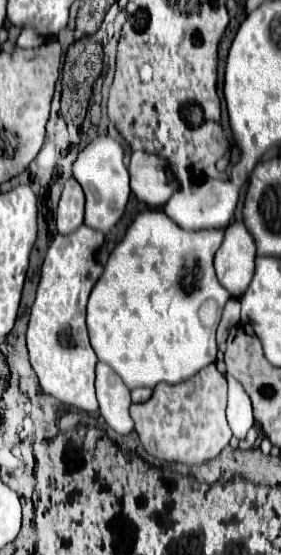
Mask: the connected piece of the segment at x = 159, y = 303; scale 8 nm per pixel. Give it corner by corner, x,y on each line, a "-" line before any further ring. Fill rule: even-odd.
154,209
154,211
146,211
146,213
140,213
134,223
128,227
124,239
114,247
114,251
110,253
108,257
108,263
104,267
104,273
102,277
98,279
96,287
92,289
90,293
90,301
88,301
88,333
90,333
90,341
92,341
92,347
98,355
100,361
108,363
122,379
124,383
130,387
130,389
136,389
136,387
156,387
158,383
170,383
170,385
176,385
176,383
182,383
186,381
188,377
192,377
194,373
198,373
202,367
210,365
216,361
216,355
218,355
218,347
216,347
216,330
220,321
220,313
222,313
222,307
226,305
226,301
230,299
228,291
218,283
216,279
216,273
214,273
214,253
218,251
220,243
222,243
222,235
224,231
218,231
218,229
212,229
212,231
184,231
180,229
162,209
-
184,277
196,277
196,289
184,289

